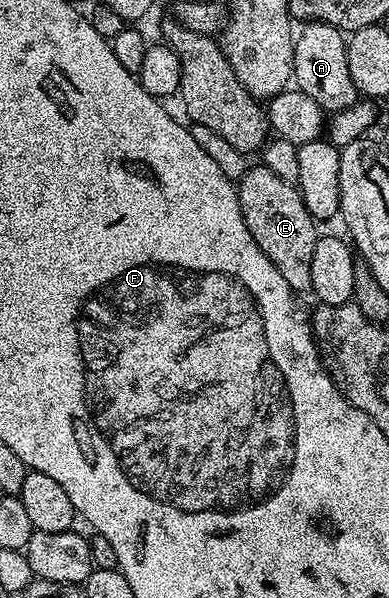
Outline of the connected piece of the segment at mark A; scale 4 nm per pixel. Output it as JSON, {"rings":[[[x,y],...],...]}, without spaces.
{"rings":[[[305,22],[299,28],[298,38],[294,43],[294,61],[292,73],[295,86],[306,97],[314,97],[325,113],[335,113],[358,102],[358,92],[354,81],[350,81],[350,65],[346,61],[348,40],[345,32],[334,25]]]}

